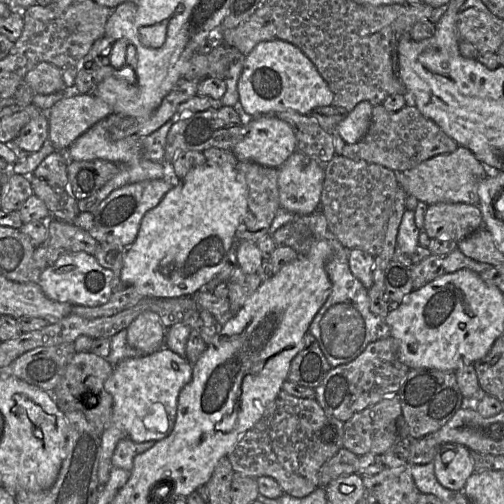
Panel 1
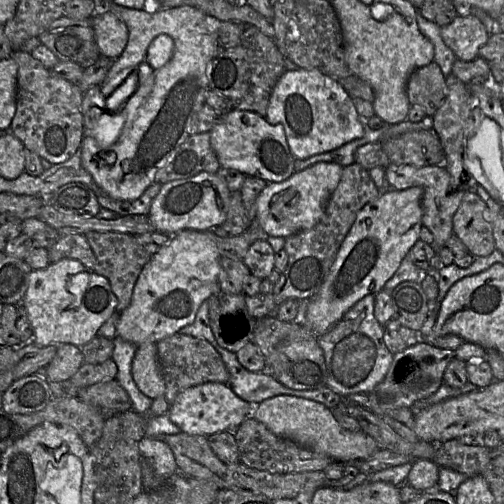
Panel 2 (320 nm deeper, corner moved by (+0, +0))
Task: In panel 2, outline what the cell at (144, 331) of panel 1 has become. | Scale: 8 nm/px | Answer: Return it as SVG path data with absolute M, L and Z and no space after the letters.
M145 342L137 346L131 372L144 395L151 399L164 396L165 383L158 361L157 343Z

